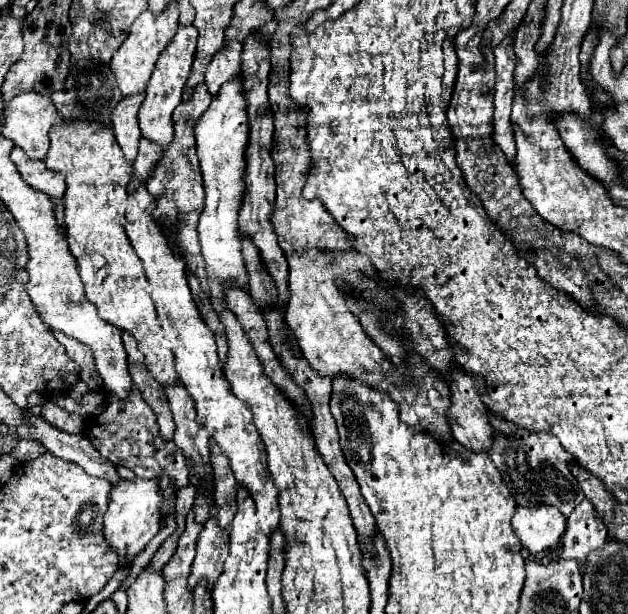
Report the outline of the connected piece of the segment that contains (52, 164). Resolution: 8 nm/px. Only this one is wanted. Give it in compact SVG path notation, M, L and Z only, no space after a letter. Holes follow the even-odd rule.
M62 121L50 131L50 149L44 163L50 171L66 177L64 221L70 253L78 261L86 297L98 307L98 315L104 321L132 333L138 341L138 349L144 353L148 373L160 385L176 385L176 361L150 299L146 277L136 275L136 263L130 263L138 261L124 229L126 187L132 181L132 165L122 157L112 129L98 123ZM126 267L130 269L126 271Z

